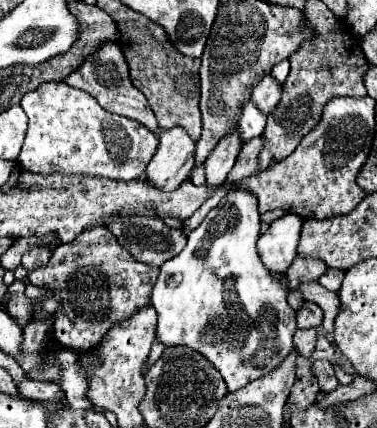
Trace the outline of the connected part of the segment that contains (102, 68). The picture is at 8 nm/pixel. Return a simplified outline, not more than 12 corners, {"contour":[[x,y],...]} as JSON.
{"contour":[[107,42],[65,84],[159,132],[125,56]]}

